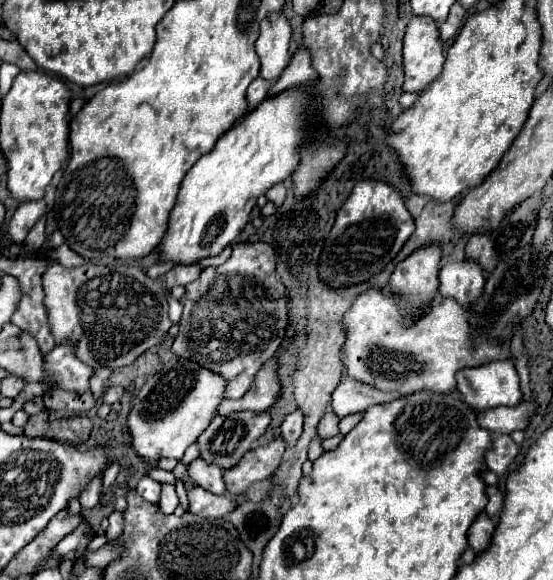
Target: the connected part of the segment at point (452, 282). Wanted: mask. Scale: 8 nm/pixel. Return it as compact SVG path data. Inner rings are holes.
M475 260L447 262L439 272L439 292L455 298L459 304L469 306L475 302L485 288L485 272Z

